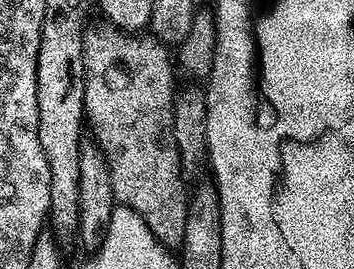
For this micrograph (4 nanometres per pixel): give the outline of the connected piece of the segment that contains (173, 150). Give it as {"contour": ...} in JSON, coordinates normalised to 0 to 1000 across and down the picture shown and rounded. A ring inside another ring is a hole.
{"contour":[[[282,86],[285,93],[254,89],[240,115],[234,145],[234,234],[240,238],[240,450],[263,476],[260,520],[285,561],[288,587],[314,651],[314,710],[319,714],[319,743],[333,766],[381,784],[404,814],[404,829],[415,829],[415,844],[438,874],[438,888],[469,918],[520,914],[523,907],[523,848],[528,844],[528,784],[534,781],[537,721],[523,717],[525,647],[511,636],[511,580],[506,576],[506,546],[494,532],[494,502],[489,498],[489,368],[494,357],[494,327],[489,331],[489,257],[494,271],[494,227],[483,208],[480,186],[458,167],[441,138],[429,130],[379,130],[353,119],[350,108],[325,100],[305,86]]]}

